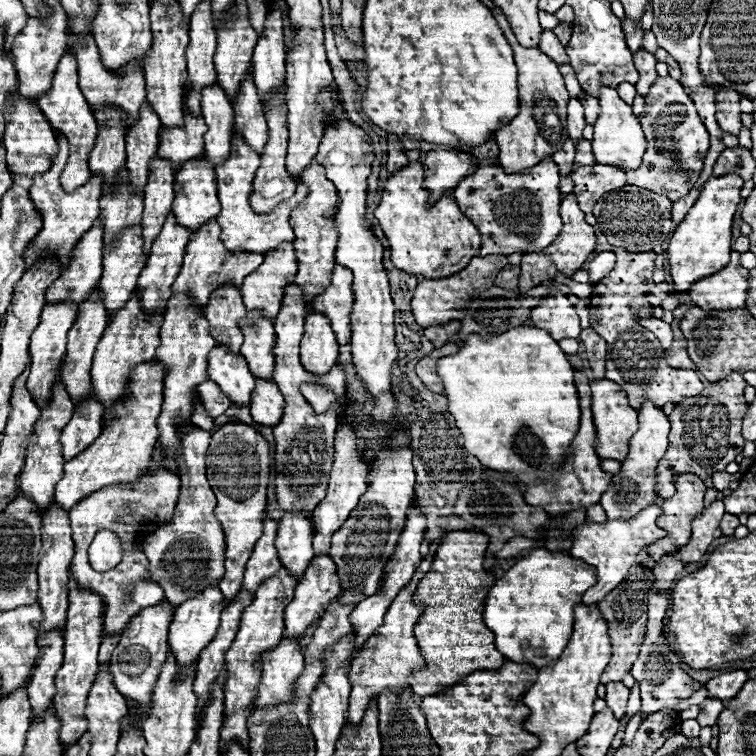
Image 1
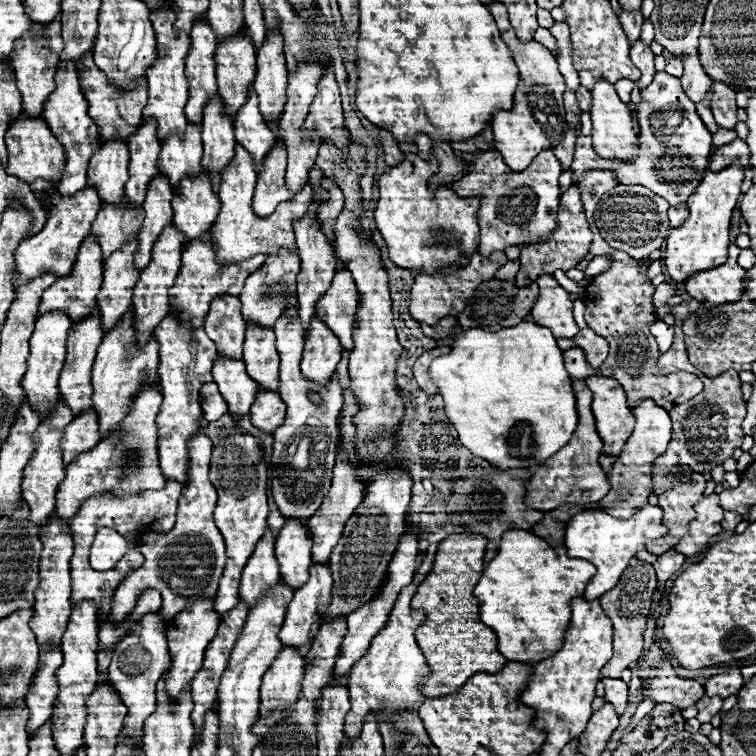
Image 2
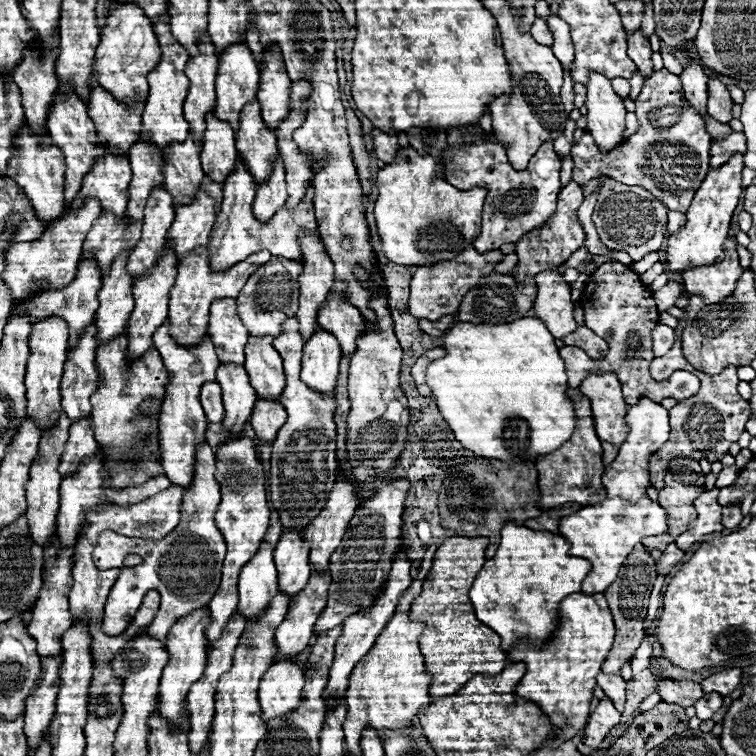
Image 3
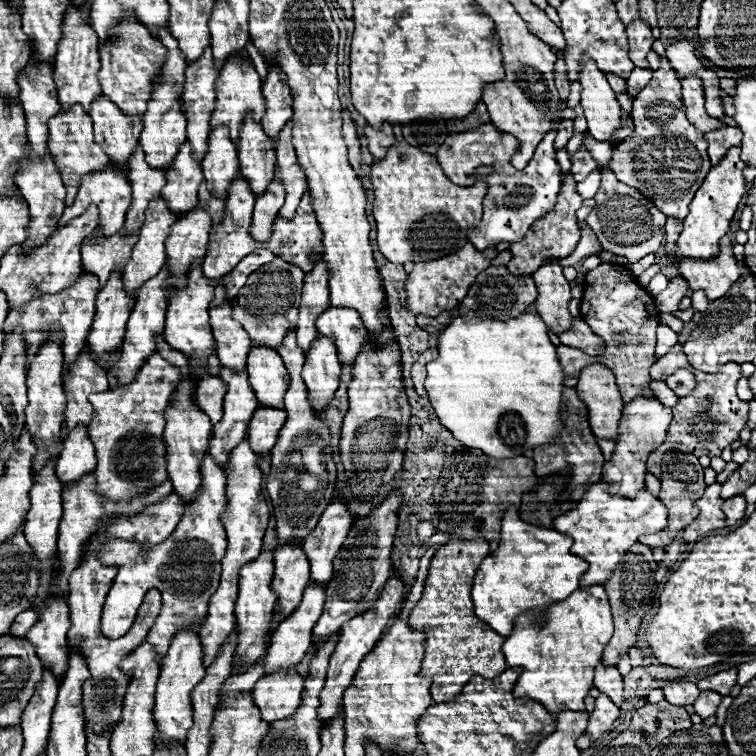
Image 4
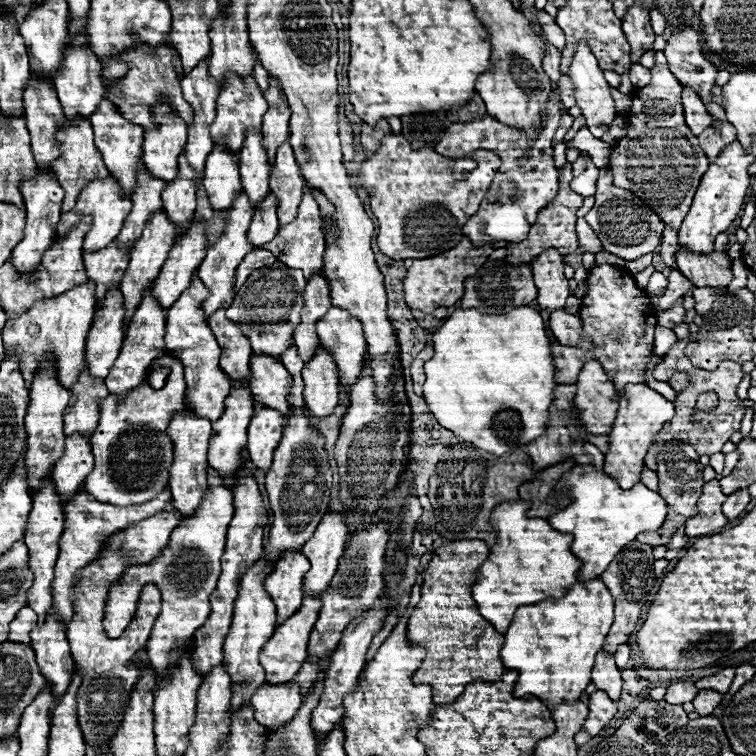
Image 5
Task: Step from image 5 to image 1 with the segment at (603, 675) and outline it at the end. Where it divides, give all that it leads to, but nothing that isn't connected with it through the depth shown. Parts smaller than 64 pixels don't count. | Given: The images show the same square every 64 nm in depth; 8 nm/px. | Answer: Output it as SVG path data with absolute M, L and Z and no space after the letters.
M610 682L606 684L606 704L612 708L616 718L622 718L626 714L626 702L628 702L630 690L622 682Z

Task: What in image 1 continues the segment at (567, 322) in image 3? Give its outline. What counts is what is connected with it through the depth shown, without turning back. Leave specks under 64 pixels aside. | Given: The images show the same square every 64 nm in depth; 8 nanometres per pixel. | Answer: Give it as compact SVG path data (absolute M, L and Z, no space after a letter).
M552 288L550 294L542 298L540 306L532 308L530 320L538 328L548 330L554 340L578 338L580 330L582 330L578 314L576 314L574 306L570 304L568 296L556 288Z

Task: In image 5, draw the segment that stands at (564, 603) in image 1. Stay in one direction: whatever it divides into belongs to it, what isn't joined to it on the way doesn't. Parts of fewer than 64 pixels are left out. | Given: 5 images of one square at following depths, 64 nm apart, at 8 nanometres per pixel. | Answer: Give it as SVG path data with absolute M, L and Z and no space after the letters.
M512 500L500 502L492 510L490 526L494 528L496 544L490 548L490 556L482 564L472 590L480 614L502 634L508 630L514 612L520 606L538 604L542 598L562 596L562 592L576 582L578 568L582 566L582 560L570 552L574 536L550 528L544 518L528 518L528 508L530 502Z

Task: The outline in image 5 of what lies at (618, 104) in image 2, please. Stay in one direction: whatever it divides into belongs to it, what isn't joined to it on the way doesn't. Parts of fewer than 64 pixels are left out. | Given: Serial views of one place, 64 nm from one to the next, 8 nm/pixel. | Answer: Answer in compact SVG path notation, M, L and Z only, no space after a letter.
M578 42L576 44L576 54L572 58L572 64L568 68L568 76L574 84L574 98L576 104L582 108L582 116L586 118L586 124L590 128L590 132L596 138L602 138L602 134L608 130L608 126L612 124L612 120L616 118L616 108L614 108L614 100L608 92L608 82L604 80L602 68L598 66L596 56L590 52L590 46L586 42Z

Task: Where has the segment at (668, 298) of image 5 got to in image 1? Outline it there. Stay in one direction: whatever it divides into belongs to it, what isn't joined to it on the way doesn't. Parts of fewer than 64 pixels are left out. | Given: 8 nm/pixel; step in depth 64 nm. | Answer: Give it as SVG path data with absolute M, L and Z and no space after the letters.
M662 282L654 284L648 293L648 302L652 307L660 306L663 300L668 297L671 292L671 284Z

